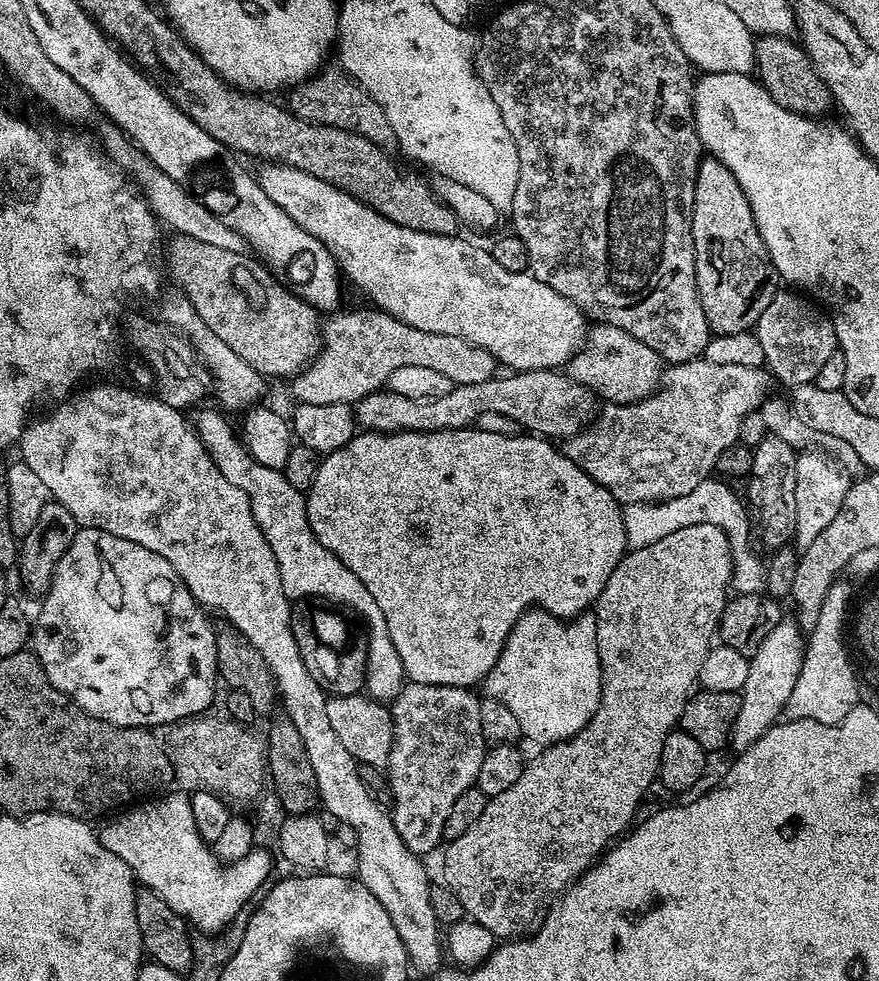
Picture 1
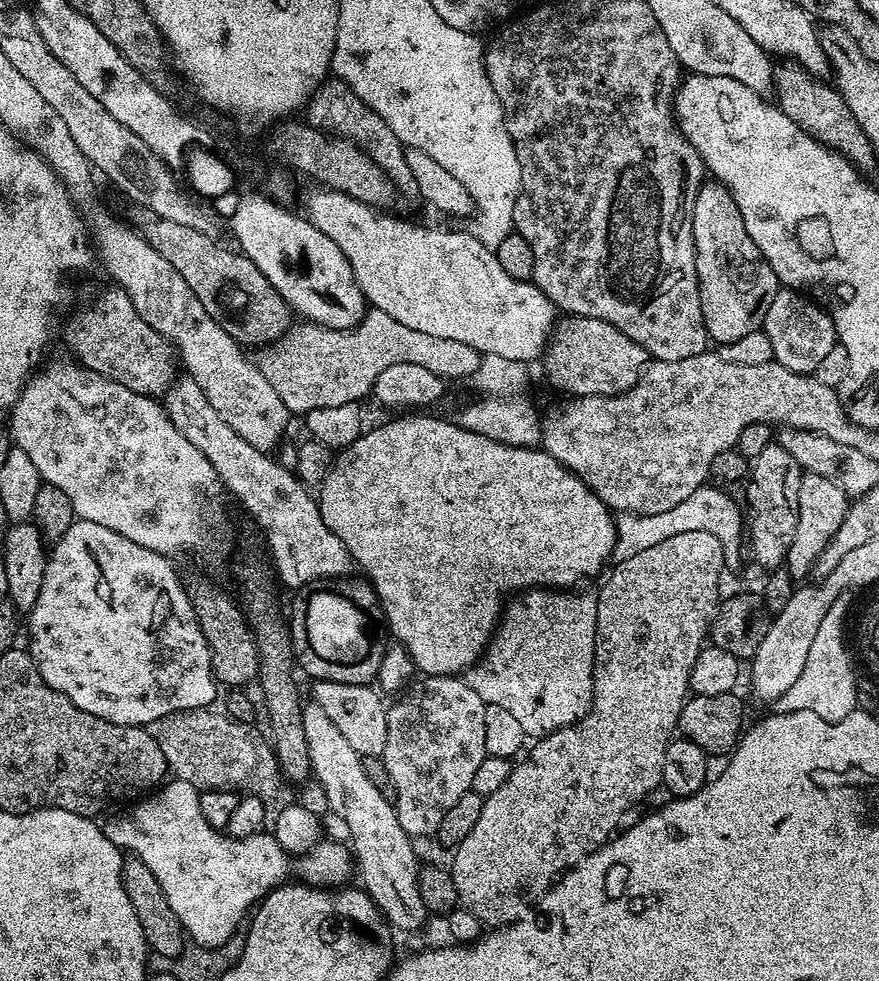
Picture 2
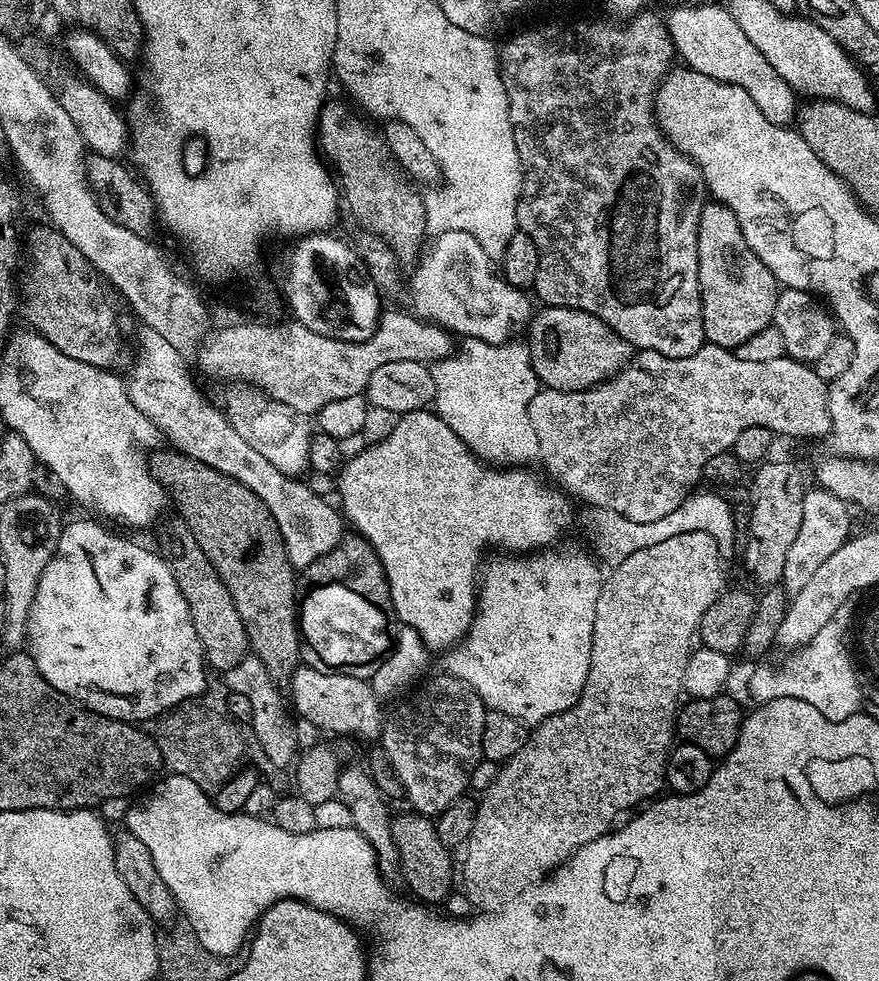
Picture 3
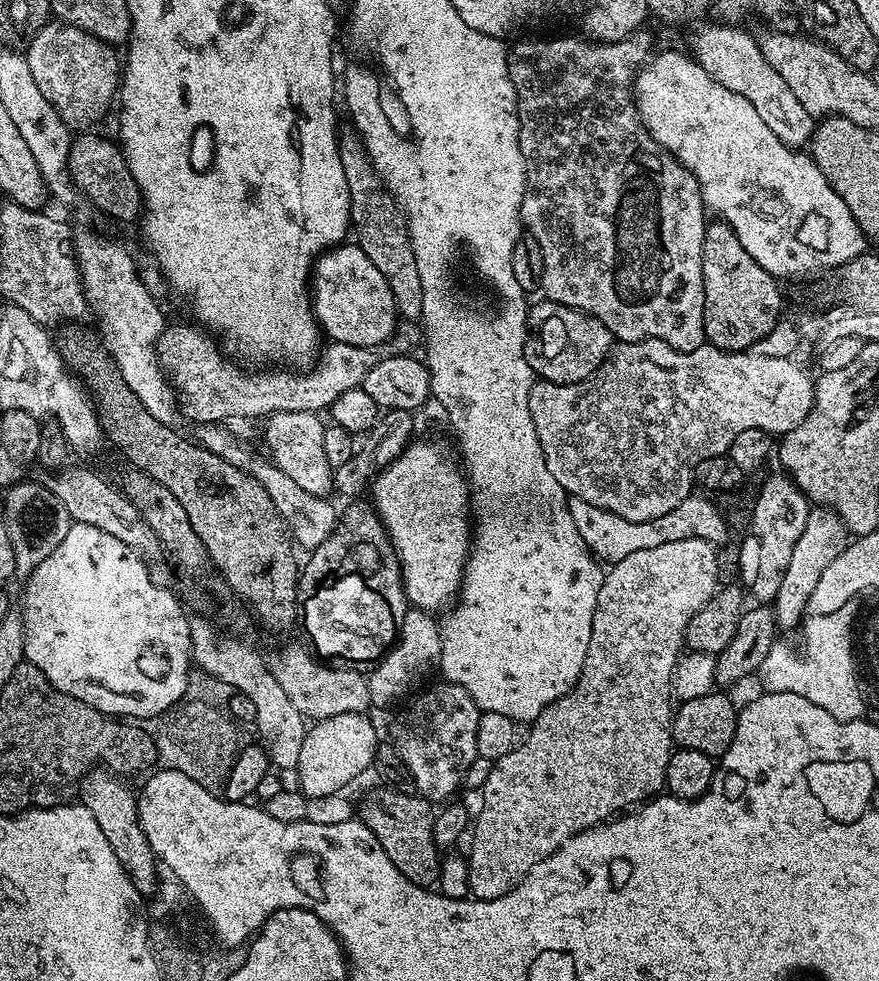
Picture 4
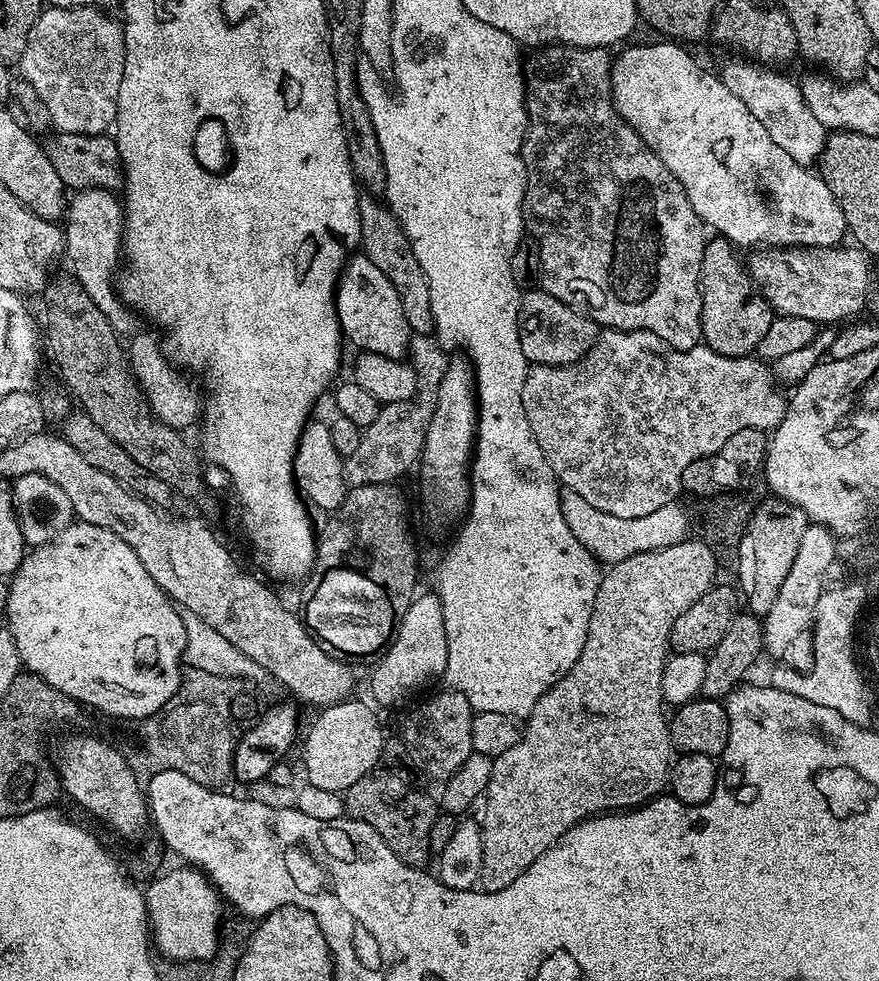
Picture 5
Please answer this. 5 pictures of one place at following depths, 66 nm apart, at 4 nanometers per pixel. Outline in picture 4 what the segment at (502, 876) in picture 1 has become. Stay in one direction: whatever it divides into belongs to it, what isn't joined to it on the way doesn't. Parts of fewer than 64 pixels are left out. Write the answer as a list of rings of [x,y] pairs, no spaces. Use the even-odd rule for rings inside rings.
[[[702,538],[697,541],[690,540],[637,550],[634,554],[627,555],[622,561],[613,563],[605,571],[602,590],[598,590],[598,606],[594,610],[590,646],[586,650],[586,662],[578,682],[565,696],[555,700],[546,710],[542,710],[542,714],[537,720],[531,721],[529,728],[532,729],[529,732],[527,729],[526,735],[513,752],[493,763],[488,781],[485,782],[482,789],[484,801],[480,804],[480,813],[477,816],[475,813],[474,823],[470,828],[472,849],[468,852],[468,888],[472,891],[469,893],[475,899],[493,900],[499,896],[505,896],[511,888],[515,888],[524,879],[525,874],[535,864],[542,862],[550,854],[554,854],[554,850],[562,847],[570,837],[577,836],[588,828],[594,828],[597,824],[603,824],[613,819],[617,814],[655,797],[665,787],[666,766],[674,751],[672,742],[672,717],[674,715],[672,675],[686,644],[684,631],[688,625],[688,616],[695,612],[704,600],[707,600],[708,593],[712,591],[713,576],[715,576],[715,565],[713,564],[712,552],[708,551],[707,542]]]

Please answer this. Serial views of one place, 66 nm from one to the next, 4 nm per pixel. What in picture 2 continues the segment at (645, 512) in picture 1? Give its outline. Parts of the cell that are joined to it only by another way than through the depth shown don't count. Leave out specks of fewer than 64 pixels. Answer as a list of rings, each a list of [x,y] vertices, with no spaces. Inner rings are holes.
[[[715,486],[712,490],[704,490],[694,494],[688,502],[684,502],[680,508],[662,511],[654,515],[638,515],[632,512],[619,513],[615,517],[616,521],[616,540],[613,559],[620,563],[626,558],[632,558],[639,551],[646,550],[647,547],[658,546],[667,538],[674,537],[678,530],[703,530],[716,532],[720,540],[728,548],[728,560],[731,562],[737,559],[738,544],[738,514],[736,508],[727,496],[722,496],[722,488]]]

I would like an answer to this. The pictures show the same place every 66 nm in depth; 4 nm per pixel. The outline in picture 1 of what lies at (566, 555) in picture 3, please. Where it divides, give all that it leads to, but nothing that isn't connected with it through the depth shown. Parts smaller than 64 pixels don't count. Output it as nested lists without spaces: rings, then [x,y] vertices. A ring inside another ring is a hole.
[[[543,610],[524,612],[514,630],[510,630],[498,662],[494,662],[490,674],[482,681],[483,688],[484,696],[502,702],[502,706],[506,706],[514,713],[514,718],[518,718],[520,734],[525,741],[533,740],[539,746],[547,746],[574,738],[574,734],[581,732],[590,718],[594,718],[602,698],[595,615],[585,614],[565,622],[559,616],[551,616]]]

